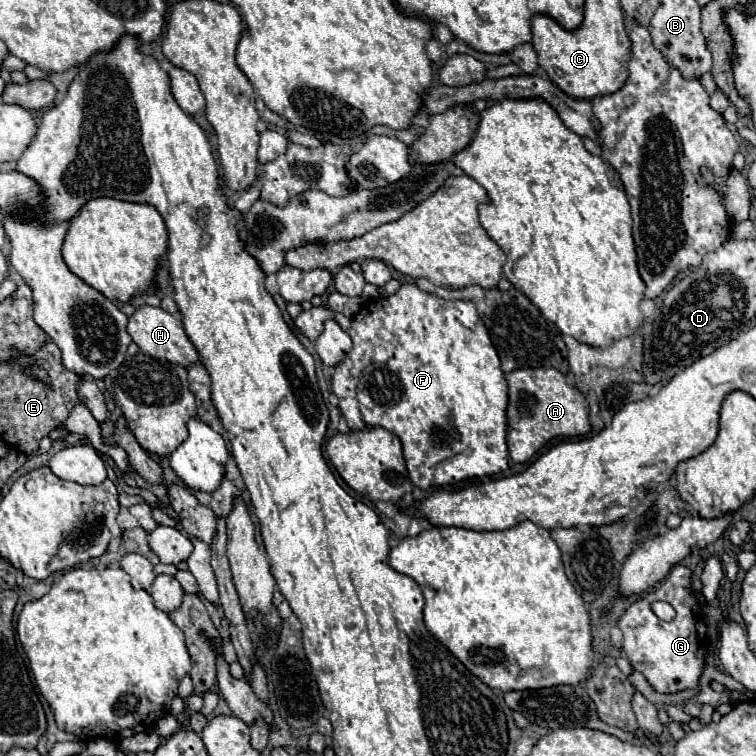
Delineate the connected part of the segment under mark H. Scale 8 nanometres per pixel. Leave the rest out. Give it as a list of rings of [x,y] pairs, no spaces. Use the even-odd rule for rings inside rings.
[[[154,306],[136,308],[134,314],[128,318],[128,334],[138,344],[138,348],[152,358],[162,358],[162,360],[168,360],[168,362],[180,364],[180,366],[198,362],[198,352],[196,352],[194,344],[190,342],[190,338],[186,336],[182,320],[168,314],[162,308],[154,308]]]

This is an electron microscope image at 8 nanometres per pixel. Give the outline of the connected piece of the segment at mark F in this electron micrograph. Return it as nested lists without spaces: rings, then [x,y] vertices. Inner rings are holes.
[[[402,284],[390,298],[366,302],[364,308],[360,308],[360,312],[352,318],[346,332],[354,346],[352,352],[348,352],[348,356],[334,366],[332,374],[332,392],[338,396],[338,408],[350,430],[380,426],[400,438],[406,468],[414,486],[428,490],[458,484],[468,478],[494,476],[508,470],[508,384],[504,380],[496,348],[472,302],[444,300],[418,290],[416,284]],[[350,368],[356,378],[354,394],[350,394],[348,382]]]

